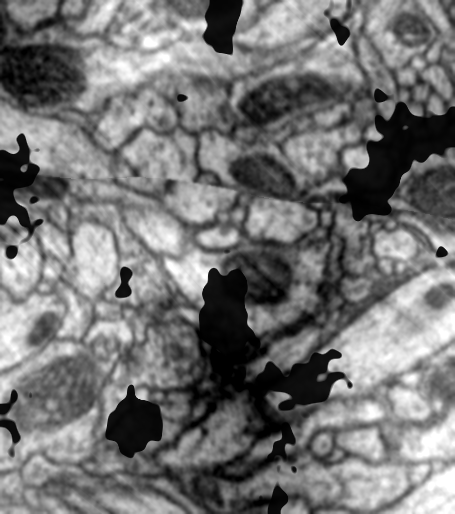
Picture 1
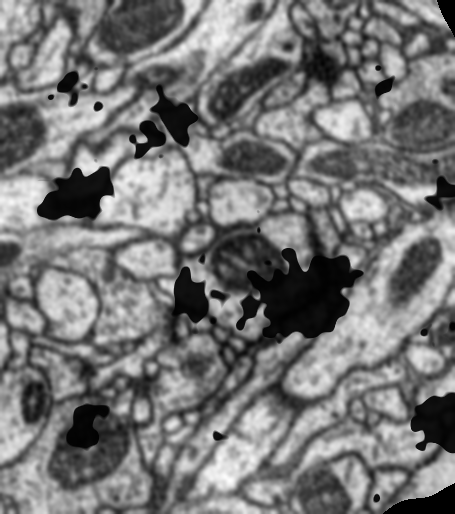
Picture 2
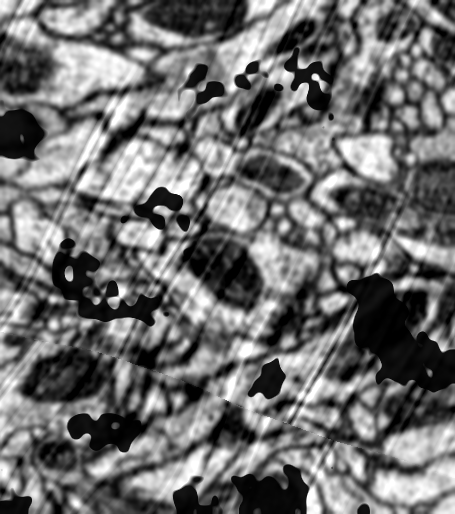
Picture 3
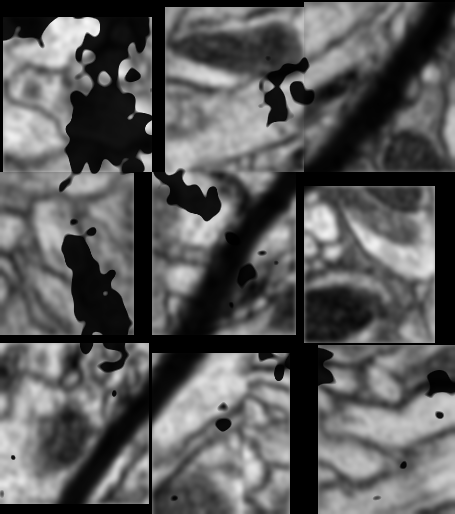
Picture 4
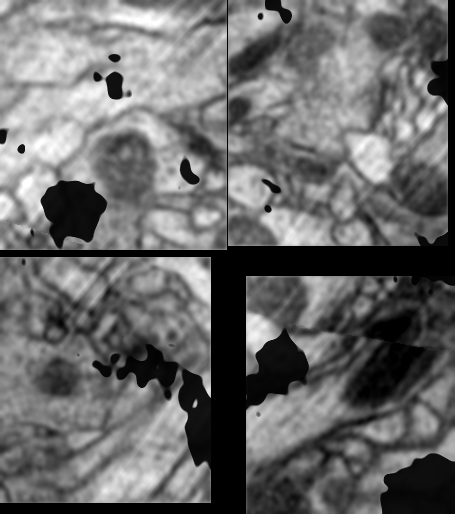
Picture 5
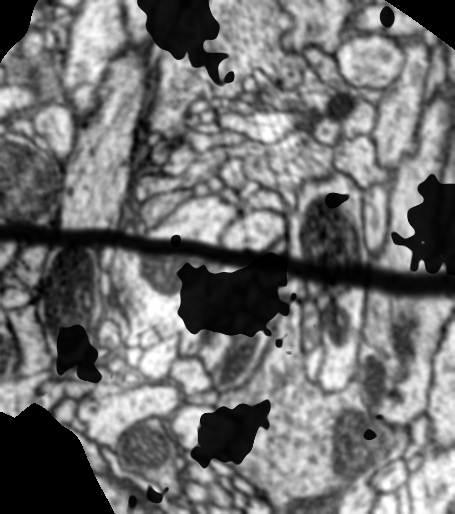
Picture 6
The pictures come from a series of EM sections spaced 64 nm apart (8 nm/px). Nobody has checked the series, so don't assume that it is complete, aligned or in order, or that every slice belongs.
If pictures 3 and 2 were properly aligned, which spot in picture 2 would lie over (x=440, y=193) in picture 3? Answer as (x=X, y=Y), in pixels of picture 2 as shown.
(x=424, y=132)

